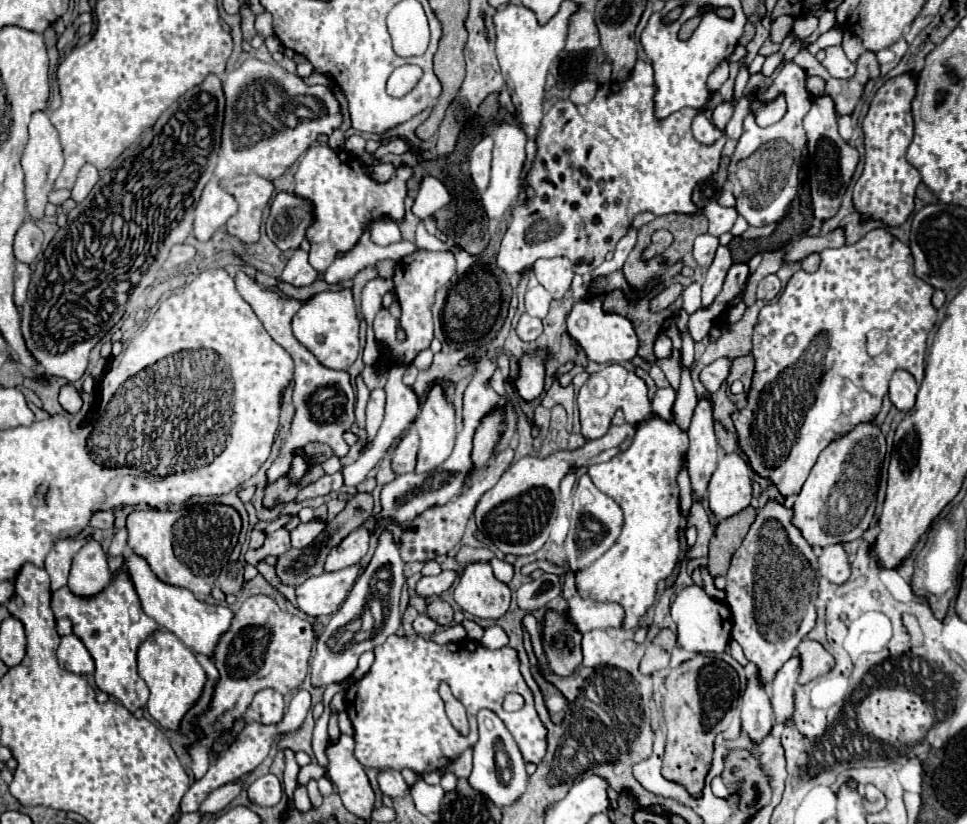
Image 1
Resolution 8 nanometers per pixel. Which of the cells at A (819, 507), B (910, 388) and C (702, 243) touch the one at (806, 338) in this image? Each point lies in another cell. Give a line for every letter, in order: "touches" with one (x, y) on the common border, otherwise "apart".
A: touches (825, 447)
B: touches (905, 370)
C: apart

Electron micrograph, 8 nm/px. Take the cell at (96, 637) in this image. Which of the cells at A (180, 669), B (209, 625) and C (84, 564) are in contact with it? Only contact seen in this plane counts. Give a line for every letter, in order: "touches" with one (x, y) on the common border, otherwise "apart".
A: touches (137, 669)
B: touches (139, 599)
C: touches (89, 597)

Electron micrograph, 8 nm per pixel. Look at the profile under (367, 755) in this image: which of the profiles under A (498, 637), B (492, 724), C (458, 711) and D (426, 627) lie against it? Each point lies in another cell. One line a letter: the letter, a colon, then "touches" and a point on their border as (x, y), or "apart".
A: touches (491, 648)
B: touches (504, 725)
C: touches (456, 699)
D: touches (422, 635)

